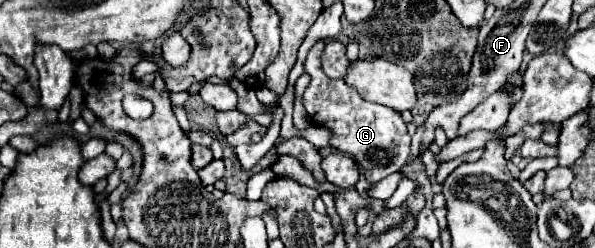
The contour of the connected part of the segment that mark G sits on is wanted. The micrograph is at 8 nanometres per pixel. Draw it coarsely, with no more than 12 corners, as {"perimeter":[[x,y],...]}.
{"perimeter":[[309,50],[303,94],[329,146],[351,152],[367,182],[403,168],[411,136],[399,112],[323,74]]}

